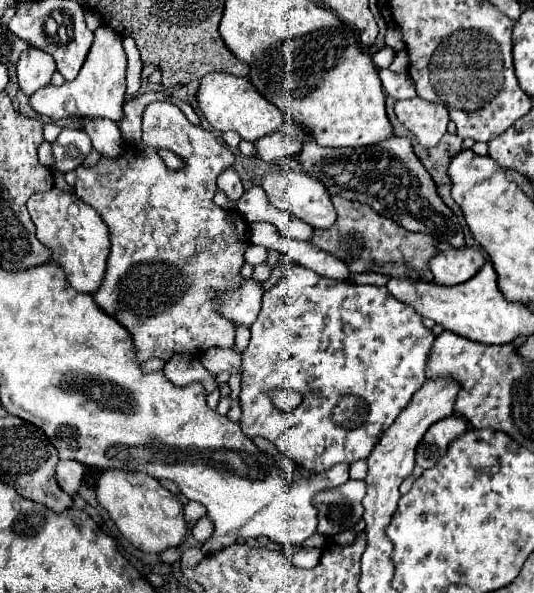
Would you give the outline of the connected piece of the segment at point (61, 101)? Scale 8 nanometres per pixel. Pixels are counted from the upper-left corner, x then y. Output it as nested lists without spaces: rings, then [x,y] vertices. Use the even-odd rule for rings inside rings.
[[[105,26],[95,30],[93,48],[87,54],[87,60],[73,82],[65,82],[63,86],[45,86],[39,94],[29,98],[33,110],[41,116],[49,116],[53,120],[61,118],[107,118],[113,122],[123,120],[123,104],[125,104],[125,70],[127,58],[121,46],[121,38]]]

